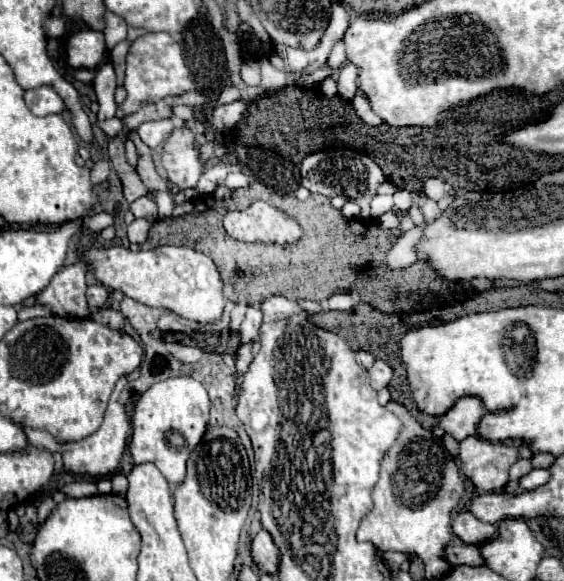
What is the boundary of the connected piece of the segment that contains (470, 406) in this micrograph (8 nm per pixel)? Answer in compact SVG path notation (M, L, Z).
M462 397L446 415L440 417L440 427L456 441L462 441L476 435L476 425L482 415L482 401L478 397Z

